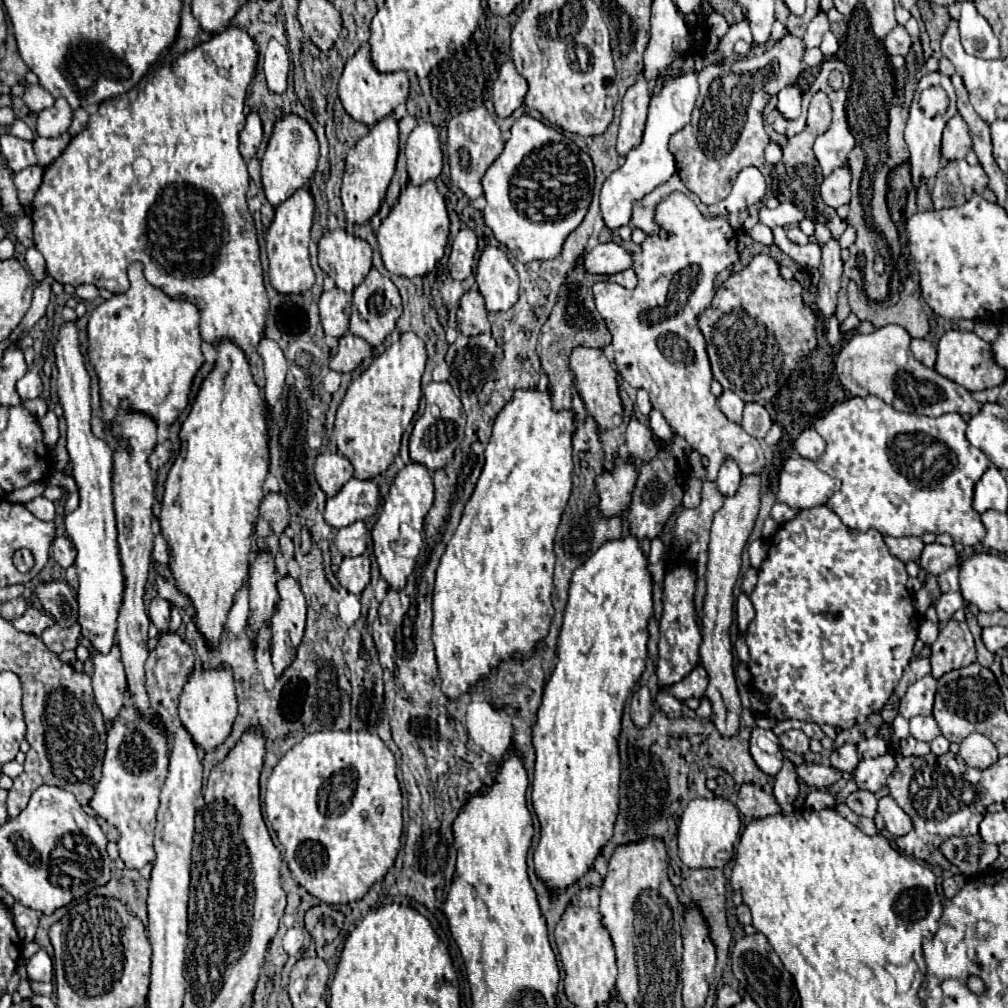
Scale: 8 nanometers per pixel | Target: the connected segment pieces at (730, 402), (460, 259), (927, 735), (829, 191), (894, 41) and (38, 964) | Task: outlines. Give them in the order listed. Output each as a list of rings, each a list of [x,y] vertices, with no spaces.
[[[723,391],[723,395],[719,397],[719,407],[721,411],[727,415],[727,419],[731,419],[733,423],[741,423],[741,413],[743,413],[743,401],[731,393],[731,391]]]
[[[461,229],[453,239],[447,263],[447,269],[453,279],[467,279],[471,275],[475,253],[477,253],[477,235],[471,229]]]
[[[929,715],[929,717],[913,717],[911,719],[911,735],[919,741],[931,741],[933,737],[937,737],[941,731],[939,731],[939,725],[935,723],[935,719]]]
[[[849,165],[833,169],[833,173],[823,179],[821,189],[819,189],[823,203],[833,207],[833,209],[837,209],[841,205],[847,205],[851,201],[849,185],[851,185],[851,169],[849,169]]]
[[[897,25],[897,27],[885,37],[883,45],[885,45],[885,49],[887,49],[889,55],[901,55],[901,57],[905,57],[905,55],[909,53],[909,49],[911,49],[911,37],[909,37],[909,33],[905,31],[905,27]]]
[[[39,949],[27,963],[27,973],[31,981],[51,981],[53,979],[53,963],[45,949]]]

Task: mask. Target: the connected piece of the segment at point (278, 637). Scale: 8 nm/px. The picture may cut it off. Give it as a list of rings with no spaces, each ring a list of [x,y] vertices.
[[[289,575],[287,579],[279,579],[277,591],[281,601],[271,619],[271,659],[275,675],[281,677],[285,669],[293,663],[297,647],[303,639],[307,605],[299,583]]]

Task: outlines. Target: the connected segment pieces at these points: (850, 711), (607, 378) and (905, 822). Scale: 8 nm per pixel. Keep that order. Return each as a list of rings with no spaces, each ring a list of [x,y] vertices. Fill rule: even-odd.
[[[825,505],[801,511],[793,521],[785,523],[773,535],[767,559],[759,567],[759,581],[757,581],[753,593],[749,595],[749,599],[755,607],[755,619],[749,623],[749,629],[747,629],[747,635],[745,635],[749,653],[751,653],[751,659],[749,659],[749,671],[753,675],[751,683],[757,691],[763,693],[771,719],[775,719],[775,721],[801,719],[801,721],[813,721],[817,725],[827,723],[827,725],[833,725],[833,727],[839,727],[839,729],[851,729],[853,725],[865,723],[865,719],[871,713],[877,713],[877,711],[883,709],[883,705],[887,703],[893,687],[901,679],[903,669],[913,659],[913,647],[915,647],[915,639],[917,639],[917,633],[915,633],[915,627],[913,627],[915,607],[913,607],[911,595],[905,587],[907,577],[909,575],[905,571],[905,563],[889,553],[889,549],[883,543],[883,537],[881,537],[879,531],[875,531],[875,529],[869,529],[865,533],[855,531],[855,529],[843,525],[841,519],[831,509],[827,509]]]
[[[575,347],[571,357],[569,357],[569,365],[571,371],[575,373],[575,387],[577,393],[581,397],[581,401],[585,403],[587,413],[597,421],[599,431],[609,431],[621,425],[621,417],[623,417],[623,407],[621,407],[621,399],[617,393],[617,371],[613,369],[613,365],[605,359],[601,349],[587,349],[587,347]]]
[[[883,797],[879,799],[879,807],[877,813],[885,819],[885,827],[895,835],[895,837],[903,837],[913,829],[911,819],[907,817],[907,813],[891,799],[891,797]]]

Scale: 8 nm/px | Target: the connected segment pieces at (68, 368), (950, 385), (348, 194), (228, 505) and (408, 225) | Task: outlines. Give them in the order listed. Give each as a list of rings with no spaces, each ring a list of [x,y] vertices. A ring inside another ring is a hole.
[[[65,323],[59,331],[55,345],[57,355],[57,393],[67,419],[67,451],[73,463],[73,479],[79,487],[81,503],[65,517],[65,529],[75,543],[77,575],[79,575],[79,625],[83,635],[91,641],[93,649],[107,653],[115,645],[117,617],[123,605],[125,575],[119,559],[119,543],[115,529],[113,507],[113,449],[107,441],[97,439],[91,433],[91,407],[89,407],[89,375],[83,365],[83,357],[77,341],[75,323]]]
[[[885,325],[869,335],[855,335],[841,347],[835,357],[835,375],[839,377],[843,389],[851,397],[877,395],[887,405],[897,411],[917,413],[927,417],[939,417],[943,413],[961,413],[975,415],[981,403],[977,403],[967,389],[945,379],[935,369],[923,367],[909,349],[911,337],[899,325]]]
[[[393,113],[383,117],[375,127],[371,127],[369,133],[361,137],[357,145],[347,153],[347,169],[341,185],[341,199],[347,219],[351,223],[363,223],[379,211],[387,185],[395,171],[397,153],[399,153],[399,127]]]
[[[225,339],[217,343],[217,353],[219,363],[203,381],[191,413],[181,427],[181,453],[167,475],[159,515],[161,533],[169,545],[169,569],[177,581],[177,589],[191,601],[197,631],[211,649],[217,649],[235,595],[249,575],[249,553],[255,541],[255,523],[263,499],[261,487],[267,477],[267,463],[263,457],[267,455],[269,441],[267,425],[261,415],[259,387],[253,381],[243,351]]]
[[[407,181],[389,215],[381,221],[381,227],[377,231],[379,249],[387,271],[401,277],[427,275],[441,261],[447,237],[449,237],[447,207],[443,195],[437,191],[435,181],[427,181],[423,185]]]

